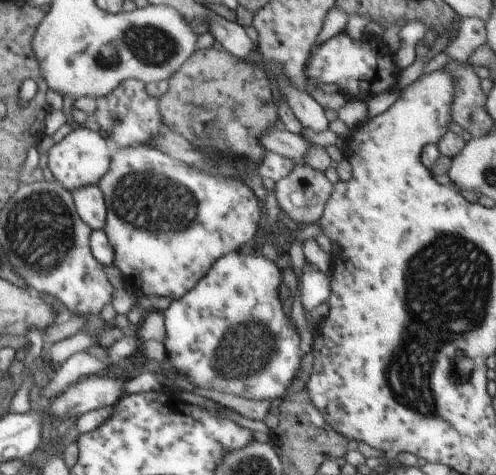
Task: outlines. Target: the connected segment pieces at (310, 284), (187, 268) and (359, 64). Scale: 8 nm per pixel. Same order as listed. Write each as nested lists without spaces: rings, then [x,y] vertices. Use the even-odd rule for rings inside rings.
[[[306,259],[305,263],[302,267],[302,275],[300,276],[300,280],[298,279],[298,276],[296,275],[296,273],[294,272],[294,267],[293,268],[293,273],[296,276],[296,280],[299,281],[298,285],[300,285],[300,290],[297,291],[300,294],[300,301],[301,304],[300,306],[302,306],[302,308],[304,310],[307,310],[308,313],[310,313],[313,309],[315,309],[317,306],[319,306],[320,304],[326,303],[328,302],[328,300],[330,300],[330,294],[332,294],[332,290],[331,290],[331,285],[330,285],[330,279],[328,276],[325,276],[324,273],[322,273],[317,266],[310,264],[310,262]]]
[[[138,146],[117,150],[111,160],[110,171],[98,182],[106,204],[105,234],[114,250],[113,266],[122,272],[127,287],[140,295],[178,299],[214,267],[218,258],[234,253],[244,242],[253,242],[260,208],[252,190],[235,178],[212,176],[196,169],[192,164],[172,159],[159,149]]]
[[[338,34],[328,38],[326,42],[312,48],[306,66],[307,80],[322,82],[328,89],[342,92],[351,99],[367,101],[372,96],[398,89],[396,82],[401,70],[398,70],[394,62],[393,54],[388,50],[386,42],[376,38],[363,37],[352,40],[350,36]]]

